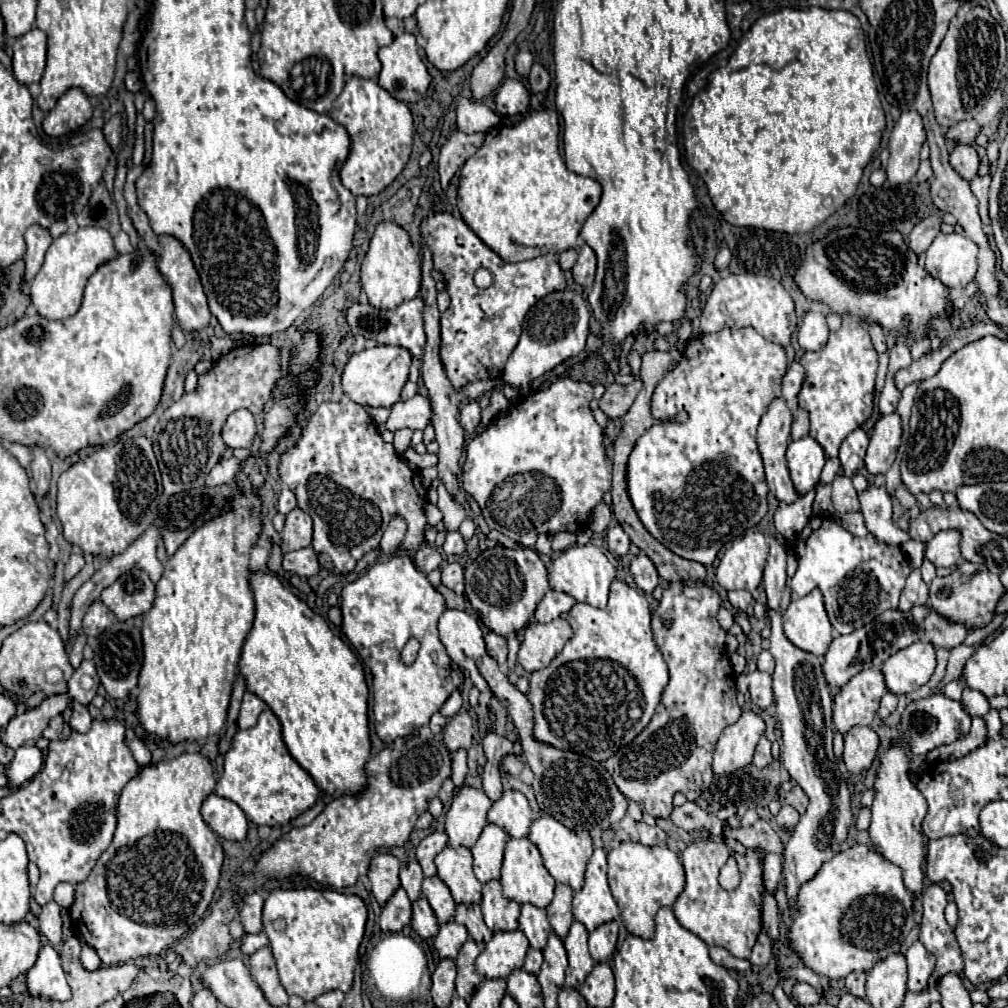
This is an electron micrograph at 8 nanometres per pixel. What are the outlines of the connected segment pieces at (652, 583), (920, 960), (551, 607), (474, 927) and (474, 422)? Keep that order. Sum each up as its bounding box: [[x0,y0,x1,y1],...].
[[630,551,660,595],[906,941,934,991],[534,591,576,623],[456,903,492,943],[460,401,482,435]]

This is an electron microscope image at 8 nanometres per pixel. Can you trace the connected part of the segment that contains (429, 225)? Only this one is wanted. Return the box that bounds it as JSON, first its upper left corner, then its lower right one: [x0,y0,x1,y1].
[420,213,566,389]

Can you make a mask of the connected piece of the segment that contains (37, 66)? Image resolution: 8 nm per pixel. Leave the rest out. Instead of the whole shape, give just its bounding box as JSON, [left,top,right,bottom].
[12,27,47,85]

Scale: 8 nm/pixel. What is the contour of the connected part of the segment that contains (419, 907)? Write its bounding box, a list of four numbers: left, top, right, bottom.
[412,897,438,939]

